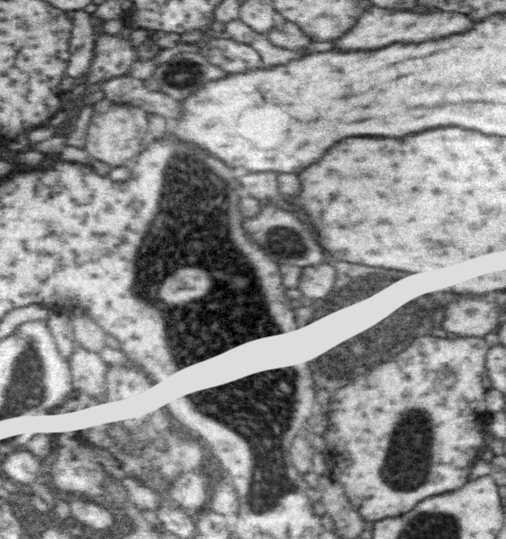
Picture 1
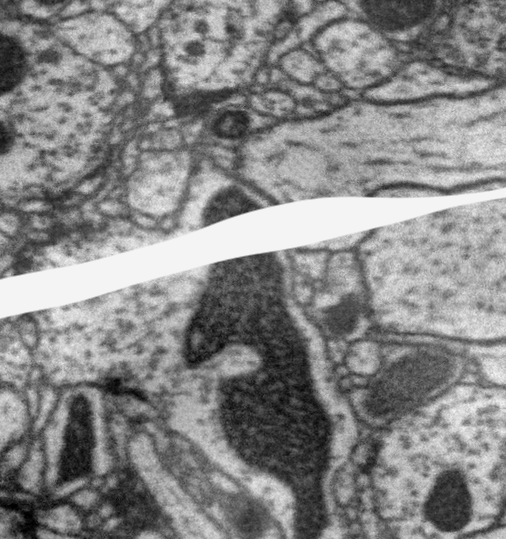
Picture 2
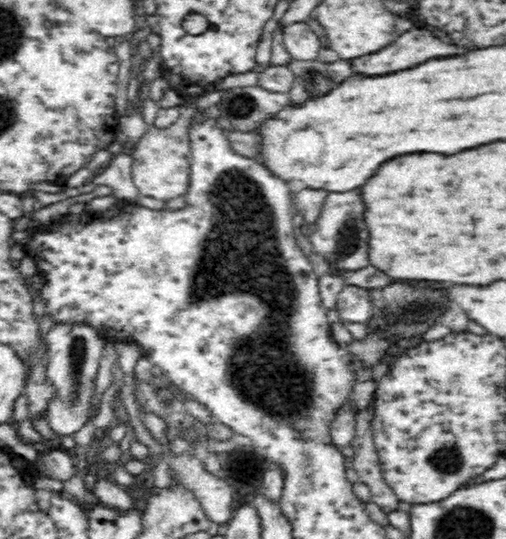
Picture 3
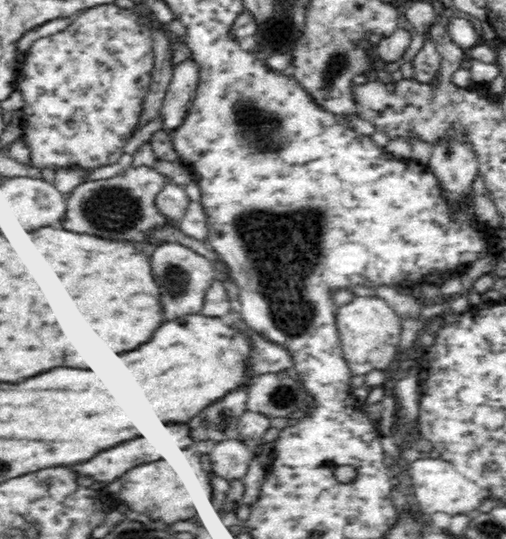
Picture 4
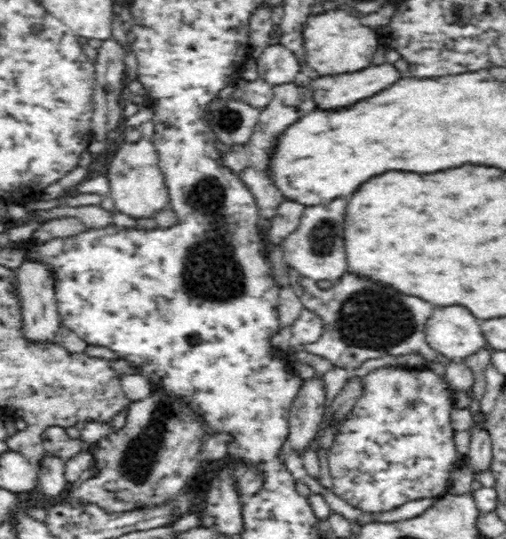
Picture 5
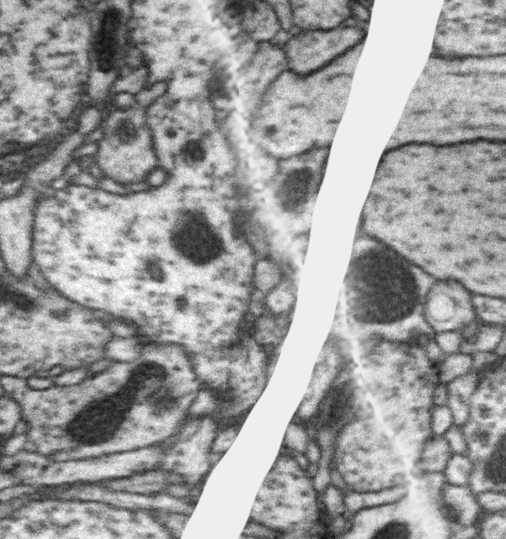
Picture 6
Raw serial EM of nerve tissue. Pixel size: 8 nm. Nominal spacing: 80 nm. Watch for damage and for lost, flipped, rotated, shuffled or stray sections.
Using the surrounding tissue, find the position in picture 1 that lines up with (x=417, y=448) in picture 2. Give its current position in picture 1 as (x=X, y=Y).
(x=375, y=405)

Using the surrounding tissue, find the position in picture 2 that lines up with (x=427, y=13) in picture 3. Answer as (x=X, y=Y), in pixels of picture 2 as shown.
(x=427, y=47)

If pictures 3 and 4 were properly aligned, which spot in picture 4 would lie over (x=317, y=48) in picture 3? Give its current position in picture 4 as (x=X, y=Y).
(x=213, y=456)

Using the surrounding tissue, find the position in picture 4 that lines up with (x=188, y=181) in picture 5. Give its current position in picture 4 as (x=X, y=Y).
(x=312, y=335)

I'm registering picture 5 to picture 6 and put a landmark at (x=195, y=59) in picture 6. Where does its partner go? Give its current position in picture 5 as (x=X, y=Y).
(x=198, y=94)

